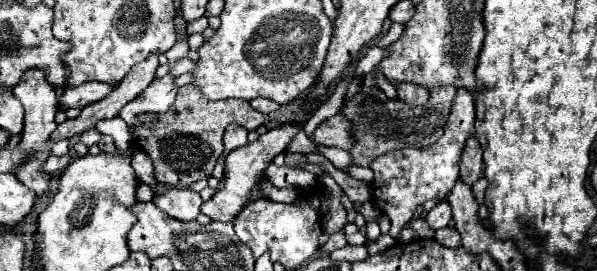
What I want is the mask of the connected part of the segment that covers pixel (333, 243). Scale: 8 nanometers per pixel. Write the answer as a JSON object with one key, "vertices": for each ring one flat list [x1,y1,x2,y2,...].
{"vertices":[[338,230,338,232,332,232,332,234,328,236,328,240,326,240,326,244,322,246,322,250,324,250,324,252,332,252,332,250,342,248,342,246,346,246,346,236,344,236,344,230]]}

